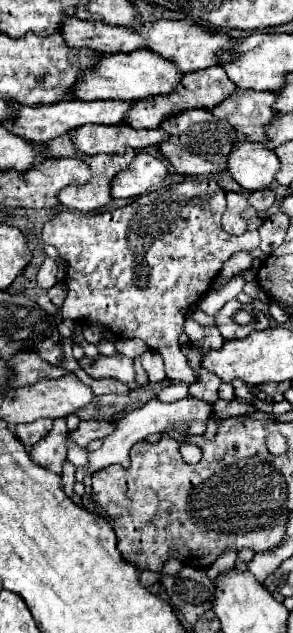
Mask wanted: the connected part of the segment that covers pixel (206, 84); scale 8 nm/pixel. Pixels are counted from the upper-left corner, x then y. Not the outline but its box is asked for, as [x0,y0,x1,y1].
[128,66,238,128]

